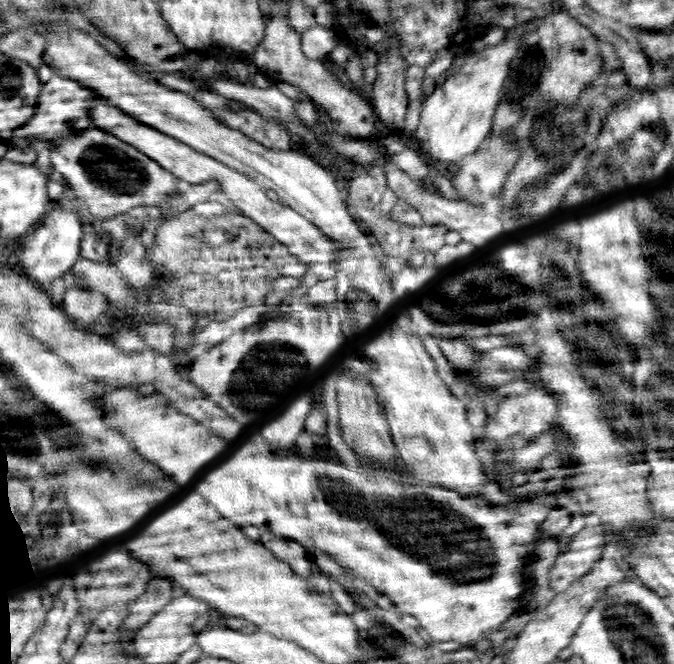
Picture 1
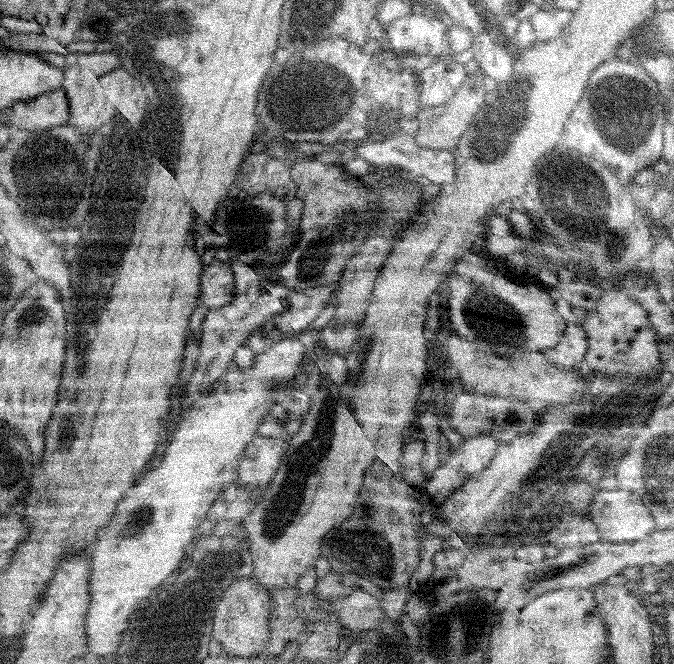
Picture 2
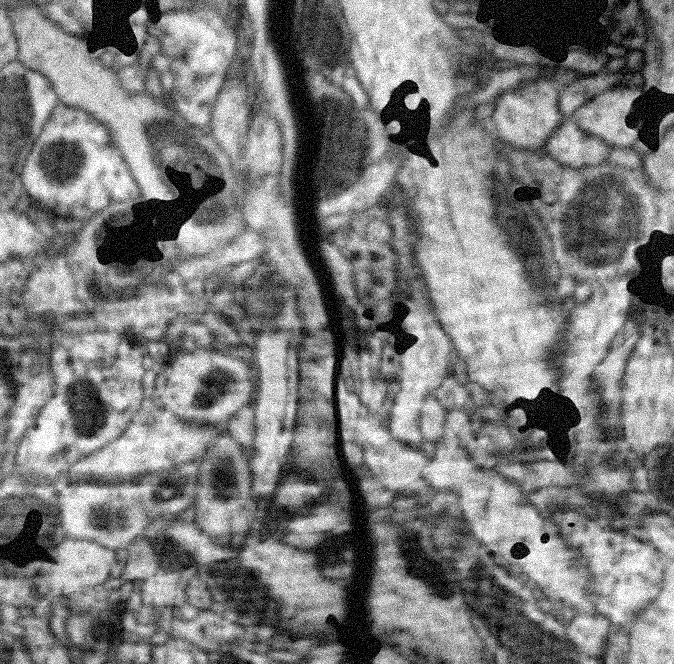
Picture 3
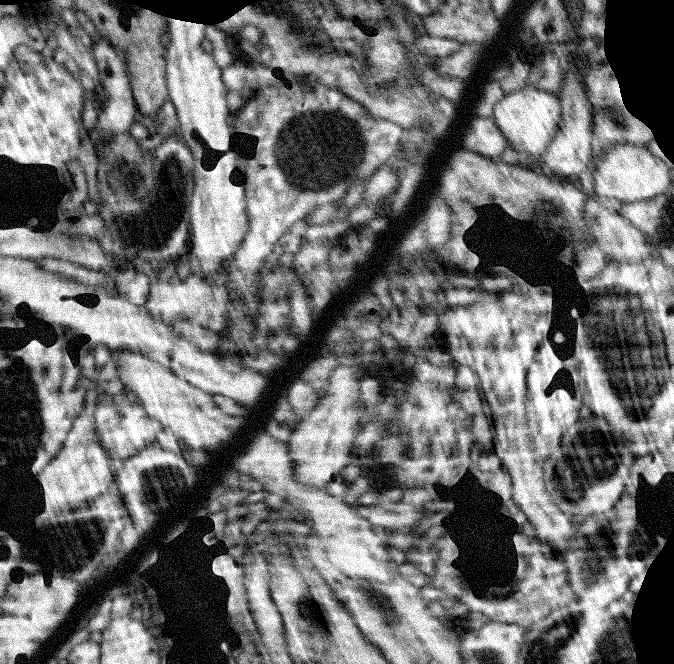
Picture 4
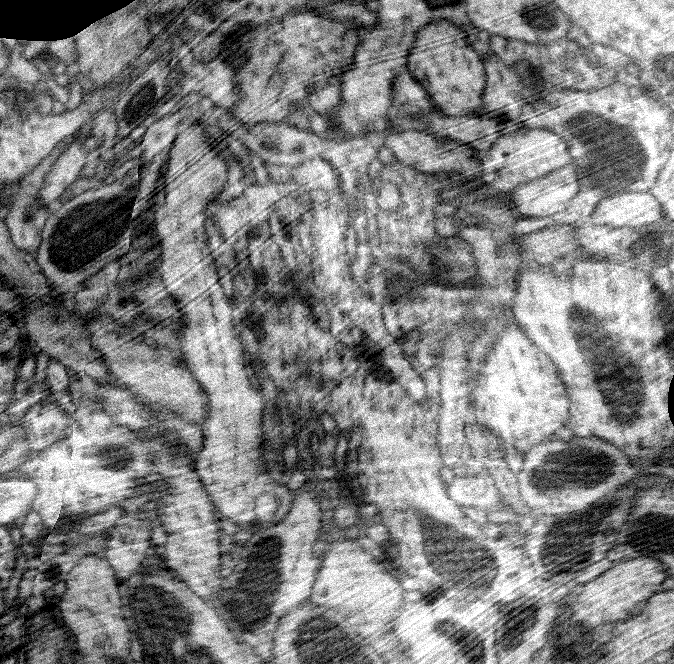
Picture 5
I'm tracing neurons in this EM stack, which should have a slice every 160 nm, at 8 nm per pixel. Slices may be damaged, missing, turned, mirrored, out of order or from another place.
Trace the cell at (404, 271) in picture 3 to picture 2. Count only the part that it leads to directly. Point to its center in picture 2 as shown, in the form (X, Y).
(216, 283)

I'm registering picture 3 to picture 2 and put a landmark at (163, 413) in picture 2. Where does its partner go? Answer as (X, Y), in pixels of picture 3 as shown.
(535, 467)

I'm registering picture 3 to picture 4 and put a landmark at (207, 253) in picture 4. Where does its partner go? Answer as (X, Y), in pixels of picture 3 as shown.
(273, 242)

